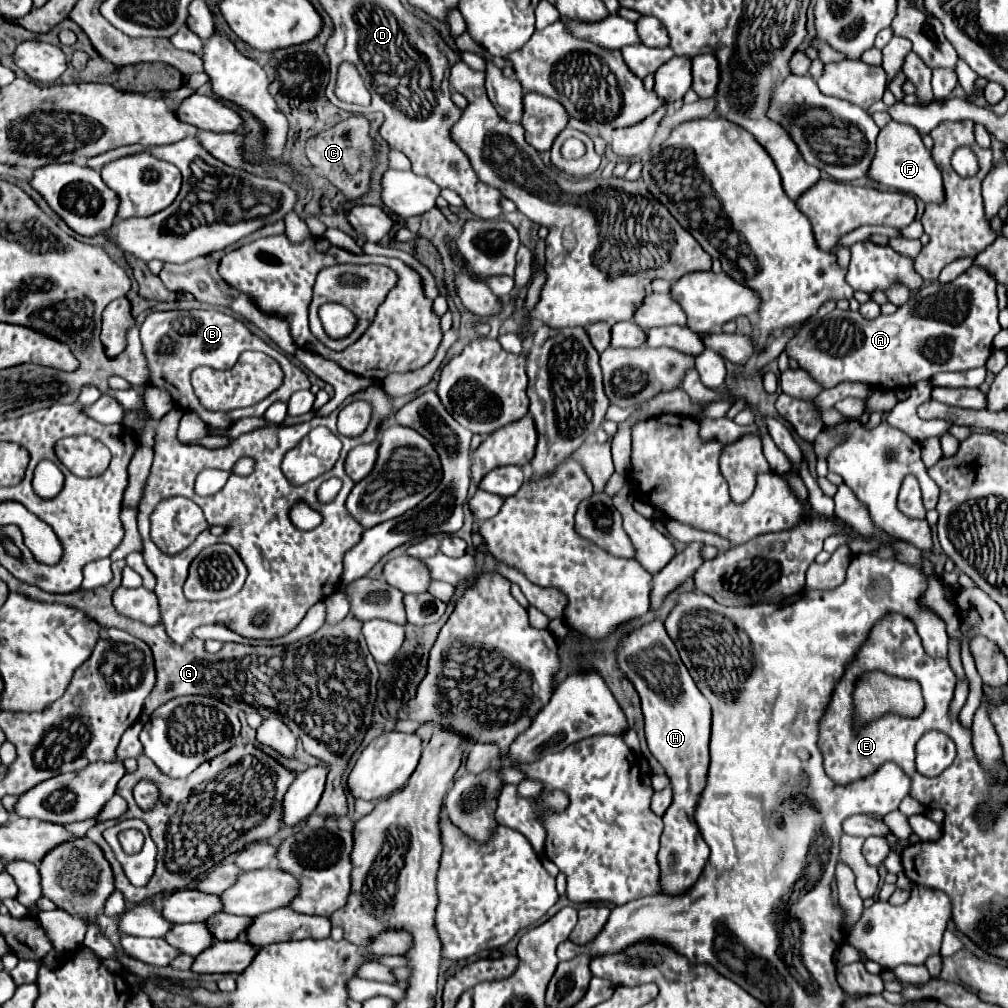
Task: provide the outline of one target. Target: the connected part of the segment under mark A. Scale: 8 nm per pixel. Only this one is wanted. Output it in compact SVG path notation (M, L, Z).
M970 266L964 274L960 274L956 280L948 282L948 284L940 284L940 282L932 282L932 284L926 284L924 288L920 288L918 292L914 292L910 296L910 302L900 306L896 310L896 314L890 314L890 316L884 316L880 314L876 320L866 320L860 316L860 312L852 312L852 310L832 310L830 314L824 316L824 332L822 332L822 320L814 318L814 320L806 320L802 324L796 326L796 334L788 340L786 344L786 354L790 358L794 358L802 370L806 370L814 382L818 382L822 388L834 388L836 384L840 382L868 382L868 384L874 384L874 386L880 386L880 388L888 388L888 390L896 390L898 386L900 388L910 388L912 384L916 384L918 380L924 380L924 378L932 378L934 374L938 372L956 372L956 370L970 370L970 368L978 368L978 366L984 366L986 360L990 358L992 354L992 338L1000 332L1000 324L998 324L998 304L996 304L996 280L994 276L982 268L982 266Z

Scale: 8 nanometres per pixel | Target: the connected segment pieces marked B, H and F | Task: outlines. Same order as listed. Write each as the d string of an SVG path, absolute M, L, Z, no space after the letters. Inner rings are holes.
M170 310L170 312L152 312L144 324L140 326L140 338L142 338L142 344L144 344L144 354L148 358L148 364L150 364L150 378L148 382L158 386L158 388L166 388L172 396L172 400L184 408L184 410L194 410L200 414L200 418L208 424L208 426L214 426L214 428L230 428L230 424L234 424L236 420L240 418L248 418L248 416L264 416L266 408L272 404L272 402L288 402L288 398L298 392L298 390L306 390L310 388L310 380L308 376L298 368L294 366L284 354L280 354L278 350L274 350L272 346L268 346L264 340L260 340L256 334L252 334L238 318L234 316L228 316L224 312L218 312L218 310ZM244 350L260 350L268 356L272 356L282 372L284 372L284 382L278 390L274 390L274 394L266 396L264 400L260 400L258 404L250 406L250 408L238 408L238 410L232 410L232 412L210 412L206 410L194 390L192 390L192 384L190 384L190 372L196 368L196 366L210 366L210 368L216 368L216 370L226 370L228 366L234 366L238 356L244 352Z
M654 620L620 644L618 664L622 672L634 682L646 720L646 740L652 756L664 766L666 776L674 792L672 804L664 814L664 832L660 836L660 890L666 896L678 896L688 892L702 874L708 862L708 846L700 836L694 820L698 798L706 786L706 774L710 764L710 704L696 688L686 666L682 664L678 650L664 630L660 620Z
M892 120L888 126L880 130L878 140L876 140L876 154L870 164L868 178L888 188L894 188L898 192L906 192L916 198L922 198L924 202L942 200L942 176L936 164L932 162L930 152L922 144L918 130L908 124L898 124Z

